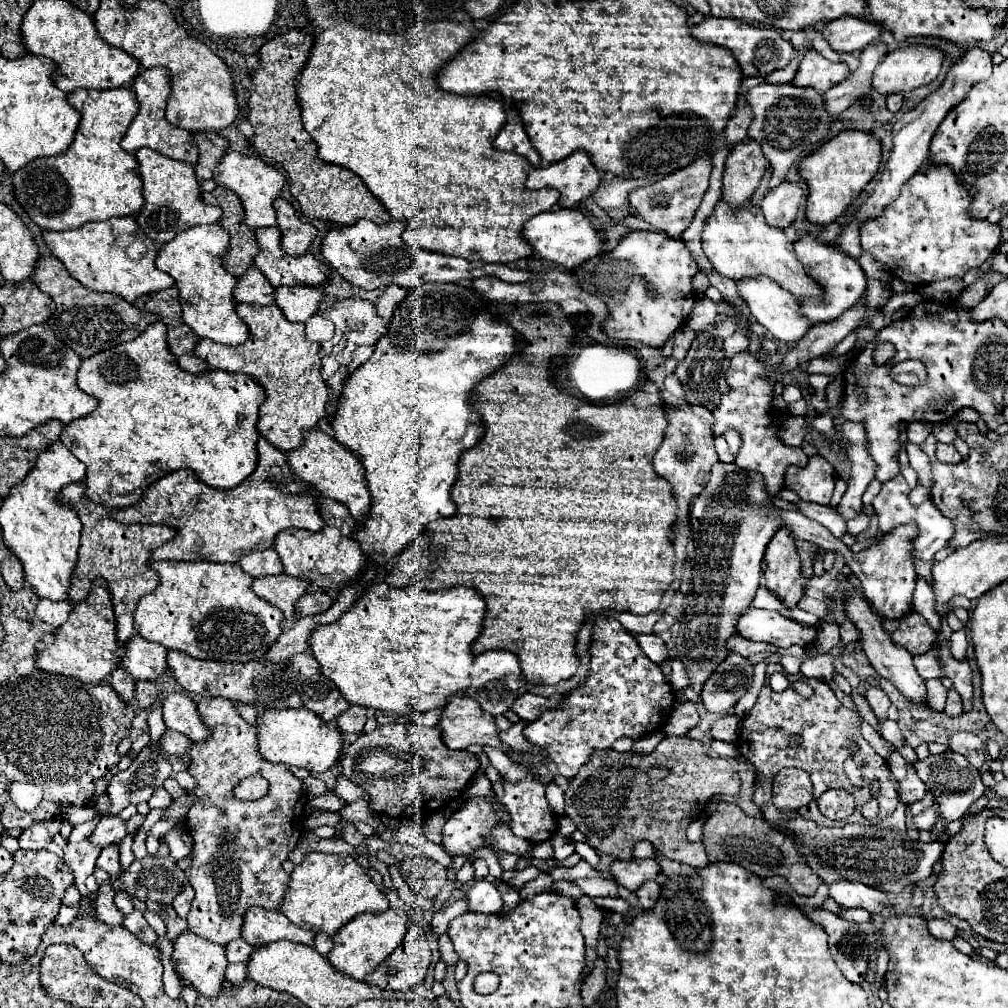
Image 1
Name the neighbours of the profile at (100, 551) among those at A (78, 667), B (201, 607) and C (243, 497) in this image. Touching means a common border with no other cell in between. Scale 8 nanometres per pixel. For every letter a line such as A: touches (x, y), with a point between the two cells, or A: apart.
A: touches (111, 603)
B: touches (144, 595)
C: touches (146, 523)

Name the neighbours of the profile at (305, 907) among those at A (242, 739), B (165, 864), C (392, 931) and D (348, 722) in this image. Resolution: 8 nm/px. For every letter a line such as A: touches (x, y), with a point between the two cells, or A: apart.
A: touches (284, 891)
B: apart
C: touches (359, 914)
D: apart

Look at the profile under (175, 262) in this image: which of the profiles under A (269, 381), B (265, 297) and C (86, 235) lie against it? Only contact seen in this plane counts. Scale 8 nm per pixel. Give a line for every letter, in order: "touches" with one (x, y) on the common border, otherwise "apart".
A: touches (229, 344)
B: touches (233, 290)
C: touches (163, 270)

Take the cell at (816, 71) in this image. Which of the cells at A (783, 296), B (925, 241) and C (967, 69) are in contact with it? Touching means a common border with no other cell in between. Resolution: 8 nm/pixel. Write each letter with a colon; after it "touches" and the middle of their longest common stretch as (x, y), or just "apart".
A: apart
B: apart
C: apart

